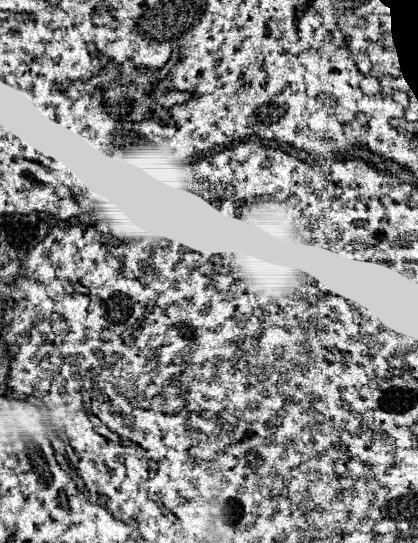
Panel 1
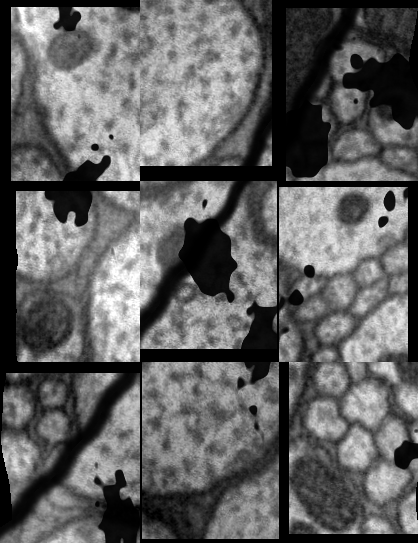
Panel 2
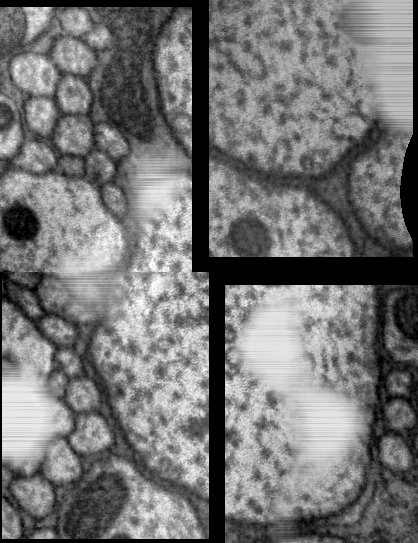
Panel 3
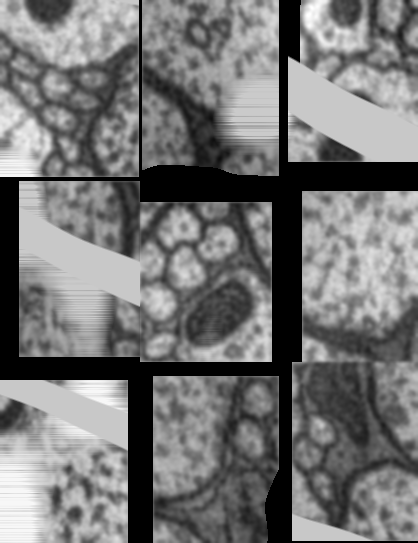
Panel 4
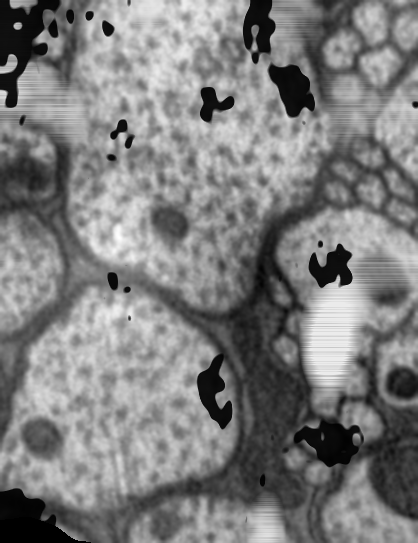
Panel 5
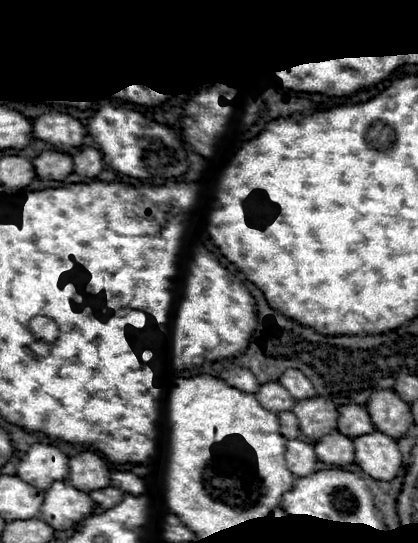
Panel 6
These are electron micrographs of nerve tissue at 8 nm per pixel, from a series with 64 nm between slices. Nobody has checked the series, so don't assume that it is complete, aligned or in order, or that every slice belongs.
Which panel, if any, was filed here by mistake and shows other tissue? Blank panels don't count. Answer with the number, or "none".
1

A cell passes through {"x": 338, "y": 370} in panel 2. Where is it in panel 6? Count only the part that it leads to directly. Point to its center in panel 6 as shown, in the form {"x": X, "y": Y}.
{"x": 88, "y": 471}

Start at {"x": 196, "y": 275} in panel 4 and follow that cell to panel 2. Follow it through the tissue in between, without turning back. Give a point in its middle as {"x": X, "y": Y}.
{"x": 355, "y": 451}

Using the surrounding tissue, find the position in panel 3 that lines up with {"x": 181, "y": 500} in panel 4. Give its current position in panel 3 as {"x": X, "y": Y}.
{"x": 332, "y": 518}

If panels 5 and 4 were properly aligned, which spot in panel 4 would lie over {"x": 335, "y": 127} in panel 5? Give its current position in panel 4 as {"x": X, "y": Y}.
{"x": 91, "y": 145}

